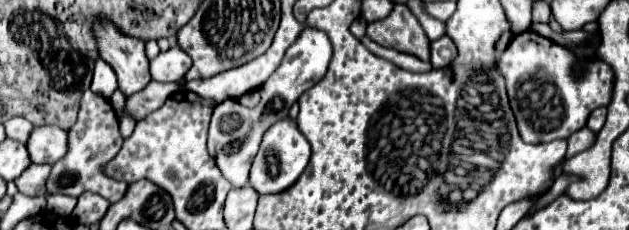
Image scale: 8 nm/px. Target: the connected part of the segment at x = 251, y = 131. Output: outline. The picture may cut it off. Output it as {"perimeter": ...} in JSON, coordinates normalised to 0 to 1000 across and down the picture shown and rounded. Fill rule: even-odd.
{"perimeter":[[[483,130],[477,165],[455,217],[455,243],[442,304],[423,348],[417,391],[417,435],[407,470],[388,470],[375,435],[356,435],[340,470],[334,583],[331,583],[331,661],[343,696],[353,765],[372,809],[385,817],[394,800],[394,748],[401,722],[401,687],[410,670],[420,565],[436,530],[452,522],[458,504],[458,470],[477,426],[483,391],[499,374],[521,304],[521,270],[528,252],[528,200],[515,139],[509,130]],[[372,626],[372,635],[369,635]],[[378,626],[378,635],[375,635]]]}

